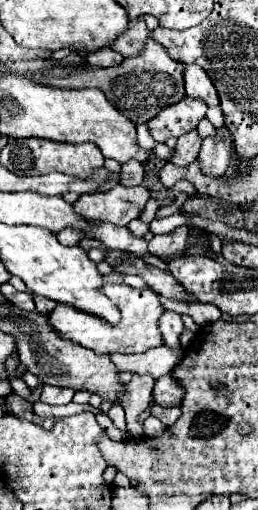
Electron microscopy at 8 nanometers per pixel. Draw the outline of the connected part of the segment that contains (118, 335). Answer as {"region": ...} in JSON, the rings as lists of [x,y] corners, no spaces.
{"region":[[[105,285],[103,291],[107,297],[119,307],[121,311],[121,323],[111,327],[99,317],[91,317],[89,313],[79,313],[77,309],[71,309],[69,305],[57,305],[57,309],[47,317],[53,331],[57,331],[61,337],[85,347],[93,349],[97,355],[109,355],[109,353],[143,353],[151,347],[163,345],[161,333],[159,333],[159,317],[163,315],[163,305],[159,303],[159,295],[151,289],[133,289],[127,285]]]}

